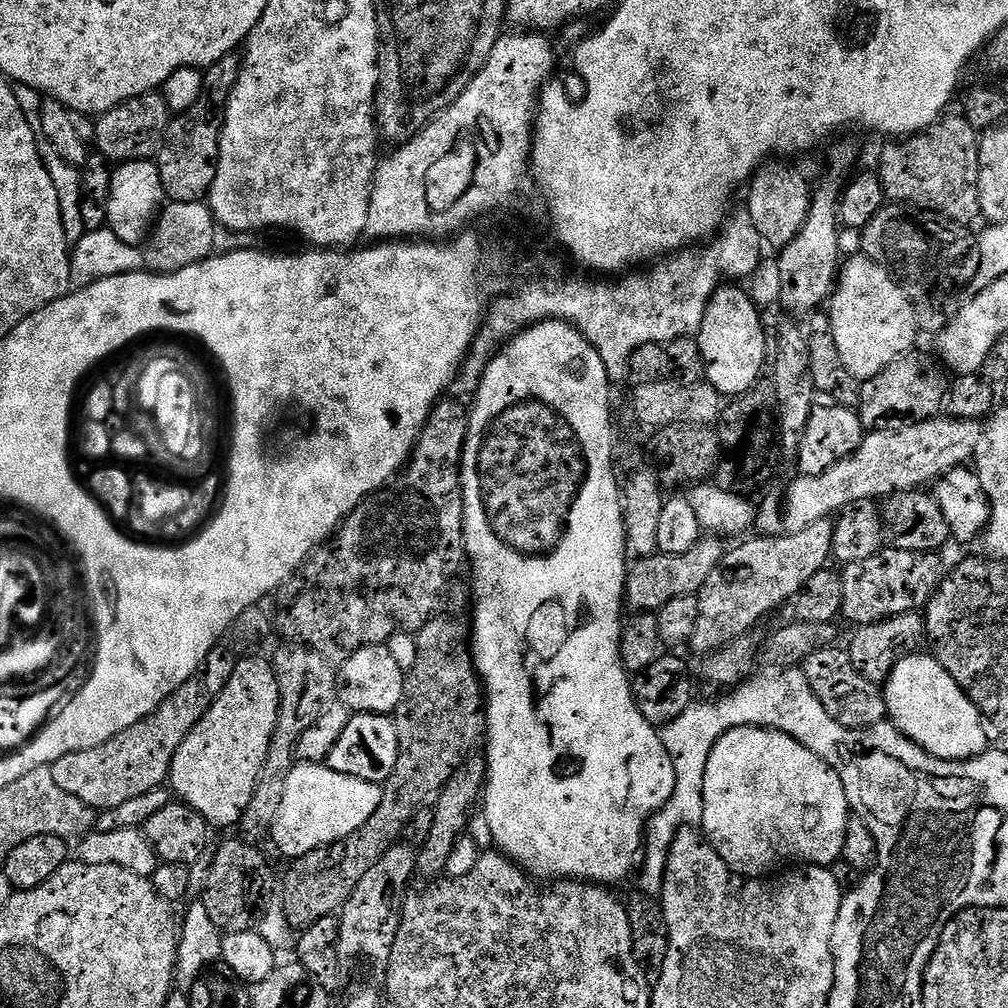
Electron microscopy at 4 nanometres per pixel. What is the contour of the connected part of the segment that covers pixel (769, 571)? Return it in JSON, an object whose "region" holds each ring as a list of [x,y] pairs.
{"region":[[[831,519],[814,522],[806,530],[778,536],[757,535],[736,549],[725,551],[720,565],[706,578],[706,586],[698,593],[698,622],[690,648],[704,658],[740,636],[747,636],[759,620],[795,601],[800,592],[833,559]]]}

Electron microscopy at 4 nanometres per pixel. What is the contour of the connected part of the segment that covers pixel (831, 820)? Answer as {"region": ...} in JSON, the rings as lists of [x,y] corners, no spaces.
{"region":[[[736,728],[722,734],[710,750],[704,775],[702,823],[703,835],[730,871],[745,878],[768,878],[789,866],[835,865],[848,837],[850,809],[839,774],[805,744],[772,728]]]}

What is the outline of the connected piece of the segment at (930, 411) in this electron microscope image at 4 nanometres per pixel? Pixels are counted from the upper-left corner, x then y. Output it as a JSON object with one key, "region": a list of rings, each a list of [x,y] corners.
{"region":[[[922,355],[901,356],[876,377],[861,383],[858,411],[868,432],[897,432],[941,415],[949,381],[944,380],[945,369],[935,359]]]}

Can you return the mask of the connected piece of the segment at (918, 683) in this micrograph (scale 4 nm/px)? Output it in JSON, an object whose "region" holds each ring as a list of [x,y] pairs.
{"region":[[[909,654],[894,666],[882,685],[884,710],[890,724],[903,739],[940,760],[971,760],[989,751],[980,711],[960,689],[958,682],[931,654]]]}

